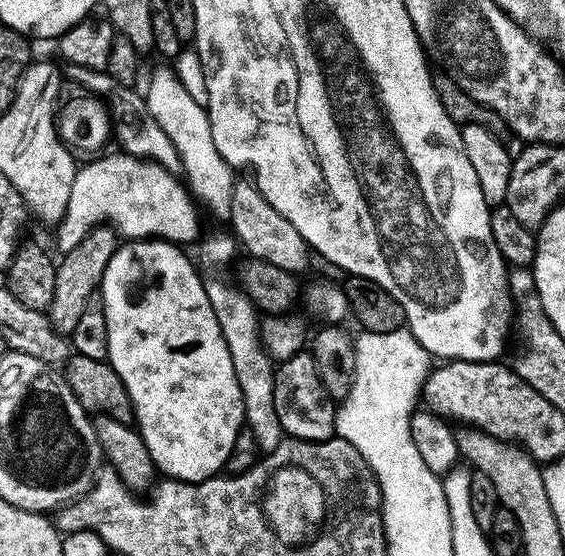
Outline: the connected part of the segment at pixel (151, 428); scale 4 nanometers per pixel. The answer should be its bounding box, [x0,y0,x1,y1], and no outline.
[103,240,244,482]

